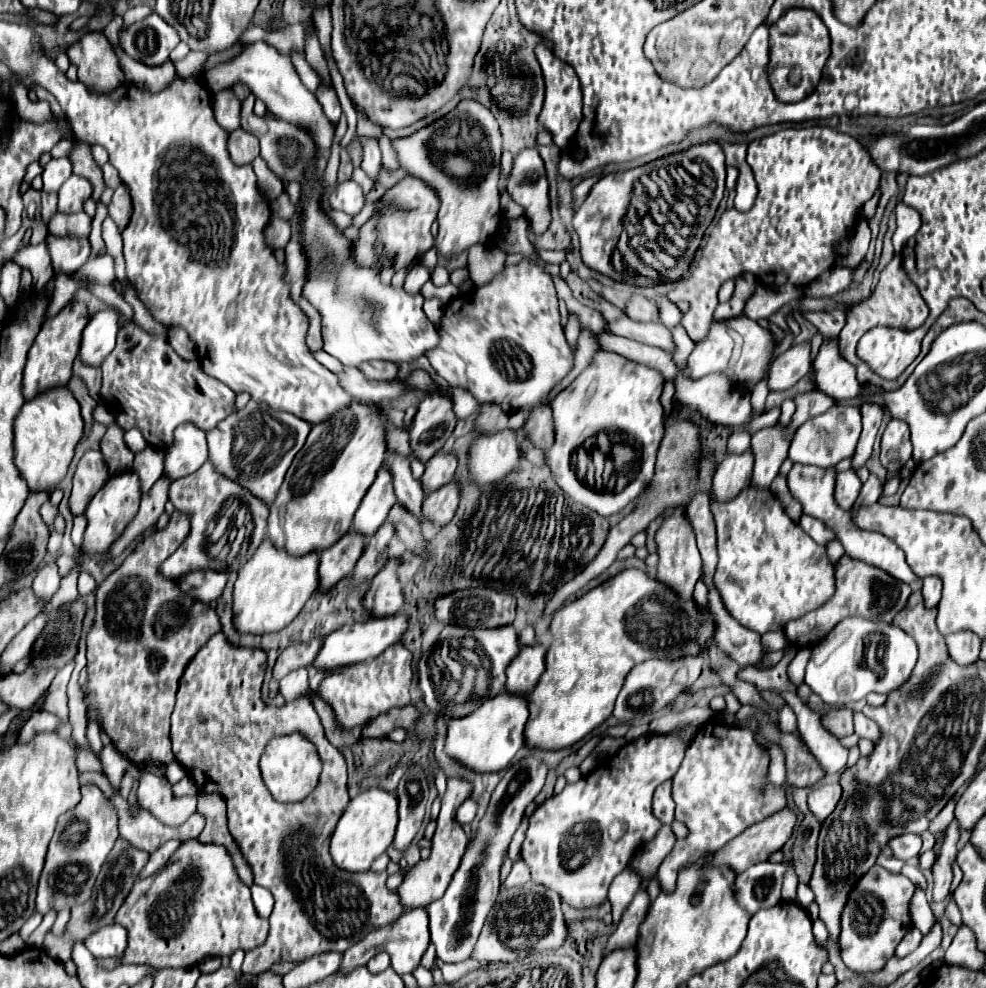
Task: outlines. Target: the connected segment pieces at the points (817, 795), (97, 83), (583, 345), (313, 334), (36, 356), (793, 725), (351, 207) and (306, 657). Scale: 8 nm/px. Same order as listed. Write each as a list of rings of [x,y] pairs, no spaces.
[[[823,785],[809,793],[809,809],[819,819],[825,821],[833,813],[841,799],[841,785]]]
[[[87,31],[67,51],[69,59],[77,65],[79,81],[95,93],[109,93],[125,83],[119,59],[101,31]]]
[[[583,331],[581,337],[579,337],[577,353],[575,353],[575,365],[573,365],[573,369],[569,371],[569,374],[565,375],[565,379],[553,387],[549,399],[552,400],[552,397],[555,397],[558,393],[567,388],[567,385],[569,385],[569,383],[571,383],[571,381],[573,381],[573,379],[575,379],[575,377],[577,377],[577,375],[591,363],[591,359],[593,359],[597,347],[599,347],[599,345],[597,345],[595,335],[591,335],[589,331]]]
[[[303,309],[305,311],[305,315],[307,315],[307,319],[309,319],[309,331],[307,331],[307,337],[305,337],[305,341],[307,341],[307,347],[309,347],[309,351],[311,353],[315,353],[315,351],[319,351],[321,347],[323,347],[323,341],[321,341],[321,317],[319,317],[319,313],[313,309],[313,311],[307,311],[307,309]]]
[[[73,299],[55,317],[45,319],[45,323],[43,323],[39,335],[35,337],[35,343],[31,345],[29,355],[27,355],[27,365],[25,365],[25,373],[23,373],[25,399],[33,399],[35,395],[39,395],[47,389],[67,385],[67,381],[71,379],[71,365],[79,353],[81,333],[83,333],[85,325],[89,323],[89,317],[91,315],[87,311],[87,305],[79,299]]]
[[[783,705],[779,709],[779,727],[785,731],[785,733],[795,733],[797,731],[797,719],[795,719],[795,713]]]
[[[345,181],[345,183],[339,183],[335,187],[335,191],[331,193],[329,205],[335,211],[343,211],[347,215],[357,215],[365,205],[365,197],[363,197],[361,187],[355,181]]]
[[[311,639],[305,643],[291,643],[277,659],[273,667],[273,677],[283,679],[289,671],[299,669],[299,667],[311,667],[319,649],[323,645],[323,639]]]

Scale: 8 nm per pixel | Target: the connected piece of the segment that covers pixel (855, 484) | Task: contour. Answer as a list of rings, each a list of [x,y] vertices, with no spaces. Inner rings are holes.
[[[849,469],[837,473],[837,485],[835,485],[835,503],[841,505],[841,509],[849,511],[853,503],[857,501],[857,495],[861,491],[859,477]]]

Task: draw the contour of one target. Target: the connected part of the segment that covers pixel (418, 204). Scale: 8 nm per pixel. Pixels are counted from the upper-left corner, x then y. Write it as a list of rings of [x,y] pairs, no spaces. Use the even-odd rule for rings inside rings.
[[[405,177],[399,185],[389,189],[379,203],[381,203],[381,209],[375,215],[379,219],[377,231],[369,239],[361,237],[357,243],[353,243],[353,255],[355,255],[359,265],[379,271],[379,265],[375,263],[375,255],[373,255],[373,243],[375,241],[381,241],[385,245],[387,255],[395,261],[395,269],[401,269],[401,267],[413,263],[421,253],[425,253],[427,249],[433,247],[433,235],[429,229],[437,217],[441,201],[439,201],[437,193],[425,181],[421,181],[417,177]],[[391,217],[395,217],[395,229],[391,227],[393,225]]]

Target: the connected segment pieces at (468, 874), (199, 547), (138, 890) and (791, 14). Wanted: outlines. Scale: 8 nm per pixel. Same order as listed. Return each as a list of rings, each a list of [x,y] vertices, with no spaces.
[[[525,757],[525,759],[509,763],[509,767],[503,771],[503,777],[497,789],[491,795],[487,813],[479,823],[477,837],[467,847],[467,853],[457,873],[453,875],[451,885],[447,887],[441,899],[425,905],[425,911],[429,915],[431,943],[437,947],[437,957],[443,959],[445,963],[457,963],[457,961],[465,961],[471,957],[471,951],[487,919],[487,913],[491,911],[495,897],[499,893],[499,869],[507,855],[511,837],[523,819],[525,807],[543,789],[547,773],[549,773],[547,763],[535,757]]]
[[[205,461],[193,475],[173,481],[169,485],[169,501],[175,509],[191,515],[191,533],[161,565],[161,573],[165,577],[175,579],[199,569],[215,569],[225,573],[239,571],[253,557],[255,549],[267,535],[269,507],[239,483],[217,473],[211,461]]]
[[[197,839],[181,843],[157,875],[137,881],[125,903],[115,915],[115,923],[127,929],[127,949],[121,961],[125,965],[149,965],[153,969],[197,967],[207,957],[231,957],[237,949],[251,951],[265,943],[269,921],[261,919],[253,907],[251,891],[241,883],[231,857],[221,845],[205,845]]]
[[[789,9],[769,29],[771,63],[769,81],[781,103],[795,103],[813,93],[829,57],[829,33],[819,15],[807,9]]]

